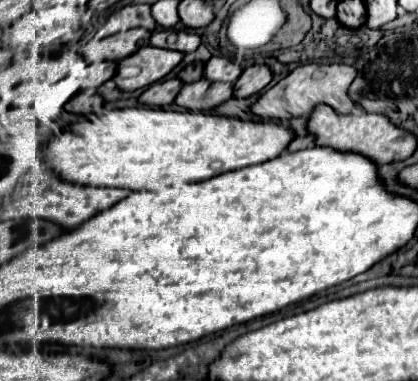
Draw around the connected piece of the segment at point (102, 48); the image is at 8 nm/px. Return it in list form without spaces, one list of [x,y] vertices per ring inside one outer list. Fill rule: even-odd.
[[[131,28],[119,34],[113,34],[105,40],[91,40],[81,48],[81,54],[93,56],[93,62],[103,62],[103,60],[123,60],[125,56],[131,56],[143,46],[149,46],[151,30],[147,28]]]

